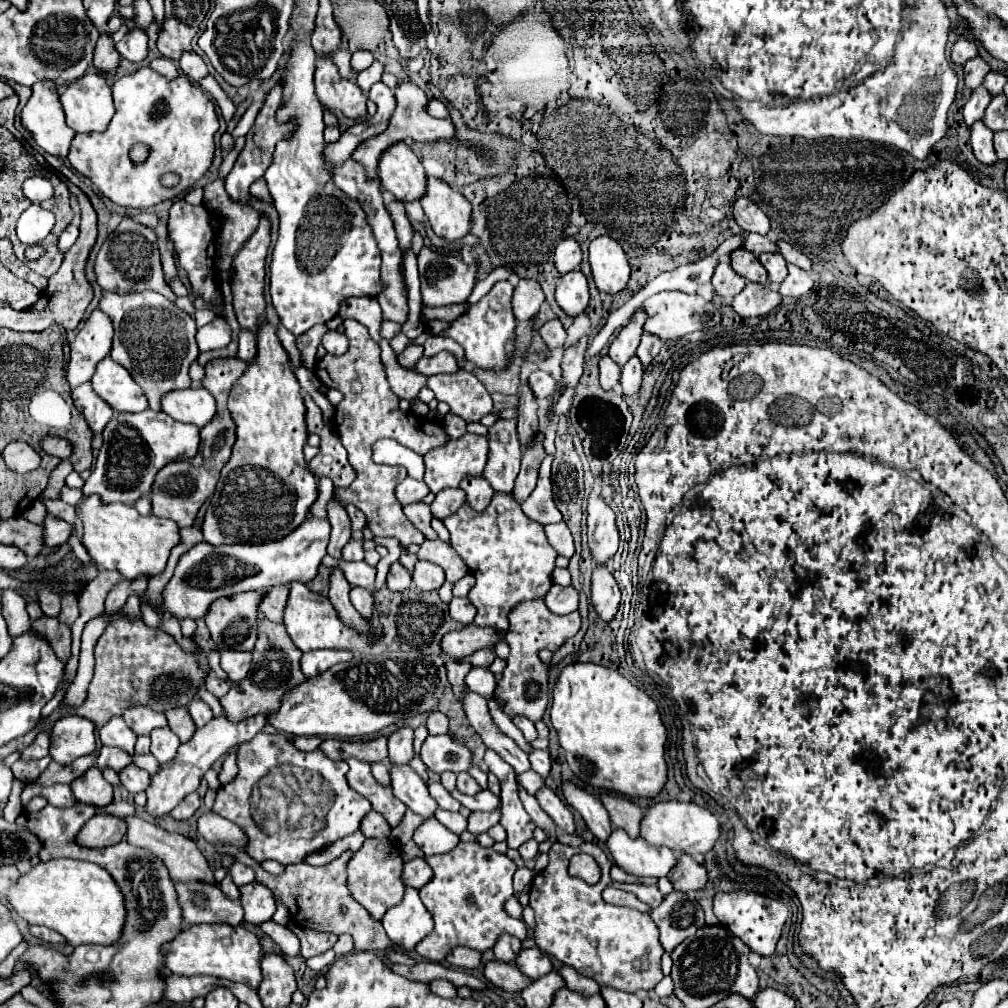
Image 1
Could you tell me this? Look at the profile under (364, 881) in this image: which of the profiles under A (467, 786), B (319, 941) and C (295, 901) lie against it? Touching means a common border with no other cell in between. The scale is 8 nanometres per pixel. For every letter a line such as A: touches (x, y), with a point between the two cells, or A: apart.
A: apart
B: apart
C: touches (353, 896)

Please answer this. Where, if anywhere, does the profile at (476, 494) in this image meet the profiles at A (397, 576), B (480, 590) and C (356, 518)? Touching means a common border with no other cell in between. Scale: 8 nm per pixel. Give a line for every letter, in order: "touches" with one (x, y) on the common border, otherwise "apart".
A: apart
B: touches (480, 510)
C: apart

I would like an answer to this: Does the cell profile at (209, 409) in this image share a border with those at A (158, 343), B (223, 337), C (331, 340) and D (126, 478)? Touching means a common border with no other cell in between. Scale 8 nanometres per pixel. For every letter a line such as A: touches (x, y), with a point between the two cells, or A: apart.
A: touches (170, 391)
B: apart
C: apart
D: touches (179, 421)

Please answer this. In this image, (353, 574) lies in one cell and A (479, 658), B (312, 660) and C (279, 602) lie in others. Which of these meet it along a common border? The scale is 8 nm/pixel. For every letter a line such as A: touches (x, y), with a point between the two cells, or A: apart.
A: apart
B: apart
C: apart

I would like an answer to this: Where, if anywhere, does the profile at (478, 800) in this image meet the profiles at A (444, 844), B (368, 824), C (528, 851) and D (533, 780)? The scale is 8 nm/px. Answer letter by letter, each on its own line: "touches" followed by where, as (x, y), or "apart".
A: apart
B: apart
C: apart
D: apart

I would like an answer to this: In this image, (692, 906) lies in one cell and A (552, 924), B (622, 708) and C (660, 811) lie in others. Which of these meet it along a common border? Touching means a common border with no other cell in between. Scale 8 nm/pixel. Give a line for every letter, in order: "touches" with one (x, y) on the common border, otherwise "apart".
A: touches (658, 932)
B: apart
C: apart

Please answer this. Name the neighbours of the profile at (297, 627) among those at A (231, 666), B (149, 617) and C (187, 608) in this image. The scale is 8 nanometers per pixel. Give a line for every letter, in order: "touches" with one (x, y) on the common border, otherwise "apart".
A: apart
B: apart
C: touches (298, 581)

